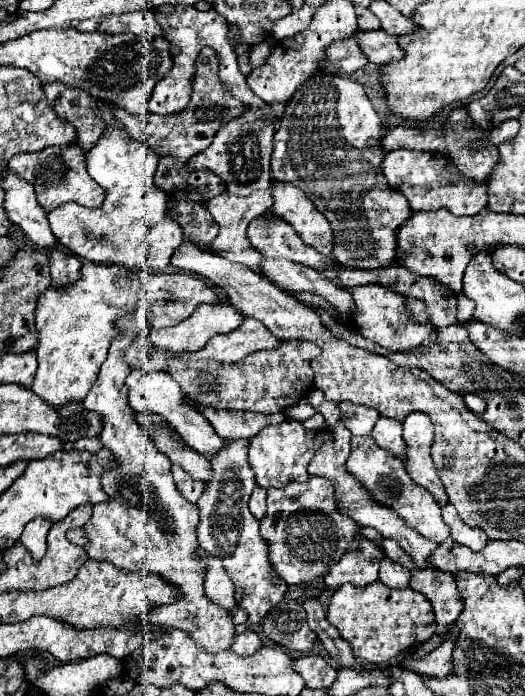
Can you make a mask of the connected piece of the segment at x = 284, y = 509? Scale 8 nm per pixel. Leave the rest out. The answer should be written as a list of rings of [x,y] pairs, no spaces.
[[[312,476],[306,484],[294,482],[280,490],[270,488],[268,490],[268,510],[266,510],[266,516],[260,520],[260,534],[268,544],[270,564],[276,568],[276,574],[286,584],[292,584],[292,586],[308,584],[308,582],[314,582],[316,578],[324,576],[328,572],[328,568],[332,564],[336,564],[342,558],[342,554],[348,550],[348,546],[352,544],[358,530],[360,530],[360,526],[336,508],[332,482],[326,478],[318,478],[318,476]]]

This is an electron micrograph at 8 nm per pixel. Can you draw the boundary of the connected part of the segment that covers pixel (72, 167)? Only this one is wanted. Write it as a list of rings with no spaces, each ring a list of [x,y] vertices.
[[[50,146],[40,152],[34,152],[30,156],[18,154],[18,156],[12,156],[8,166],[18,176],[22,176],[24,180],[28,180],[34,186],[38,204],[46,212],[58,208],[60,204],[66,204],[66,202],[76,202],[86,208],[98,208],[98,206],[102,206],[102,202],[106,198],[106,192],[86,172],[86,152],[80,146],[66,146],[66,148]]]

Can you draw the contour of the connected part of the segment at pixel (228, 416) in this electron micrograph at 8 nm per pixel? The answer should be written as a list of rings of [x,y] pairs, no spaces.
[[[190,400],[190,406],[196,406],[202,412],[202,416],[210,422],[214,432],[218,432],[218,436],[224,436],[224,440],[250,438],[258,434],[264,426],[280,422],[280,414],[262,416],[254,412],[228,412],[228,410],[216,410],[210,406],[200,406],[194,400]]]

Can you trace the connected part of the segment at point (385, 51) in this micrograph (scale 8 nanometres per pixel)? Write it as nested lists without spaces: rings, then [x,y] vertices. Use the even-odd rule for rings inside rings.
[[[356,30],[354,38],[358,40],[358,46],[362,48],[362,52],[372,64],[382,66],[382,64],[404,58],[404,50],[400,48],[398,40],[386,34],[384,30],[368,30],[368,32]]]

